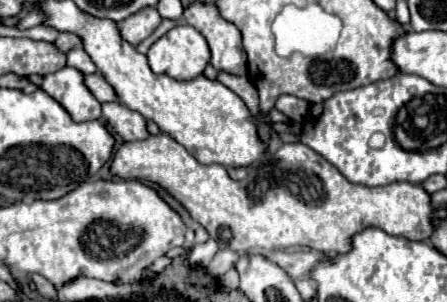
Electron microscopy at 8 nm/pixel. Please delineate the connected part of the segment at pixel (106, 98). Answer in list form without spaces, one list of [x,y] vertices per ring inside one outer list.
[[[95,73],[93,77],[85,77],[85,83],[87,83],[87,87],[89,87],[89,91],[101,101],[101,103],[111,103],[111,101],[119,101],[119,97],[117,97],[117,93],[115,93],[115,89],[105,81],[105,77],[103,75],[99,75],[99,73]]]

